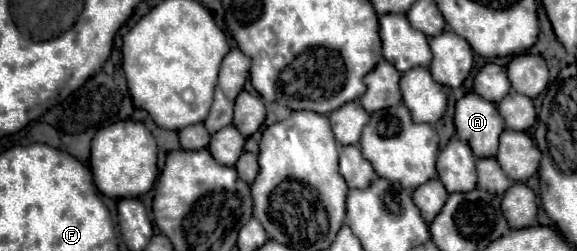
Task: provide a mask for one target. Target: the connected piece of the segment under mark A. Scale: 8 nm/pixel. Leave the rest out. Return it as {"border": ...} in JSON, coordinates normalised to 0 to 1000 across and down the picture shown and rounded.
{"border":[[[825,371],[804,378],[790,410],[787,498],[794,546],[815,578],[825,625],[856,625],[863,594],[863,546],[873,522],[873,474],[860,442],[860,418],[839,402]]]}

